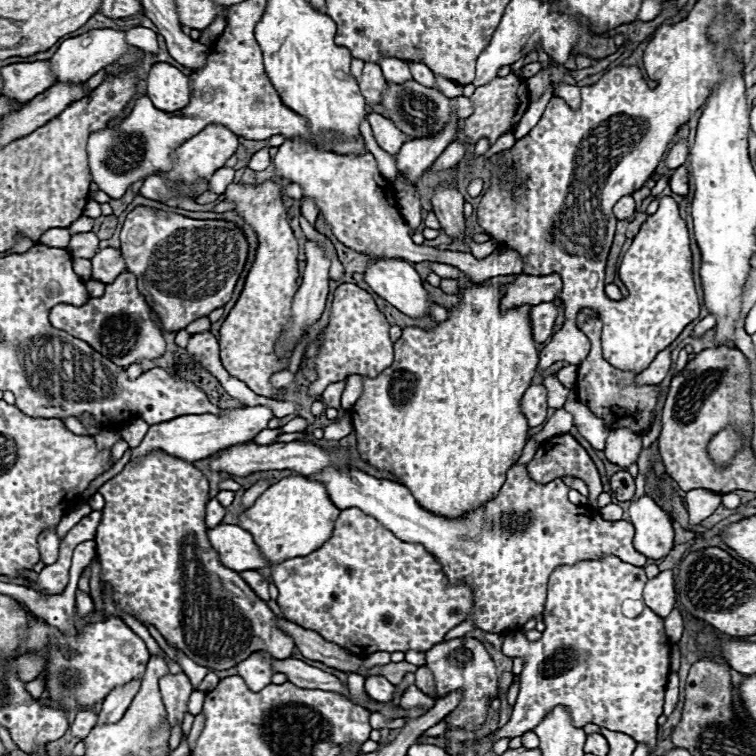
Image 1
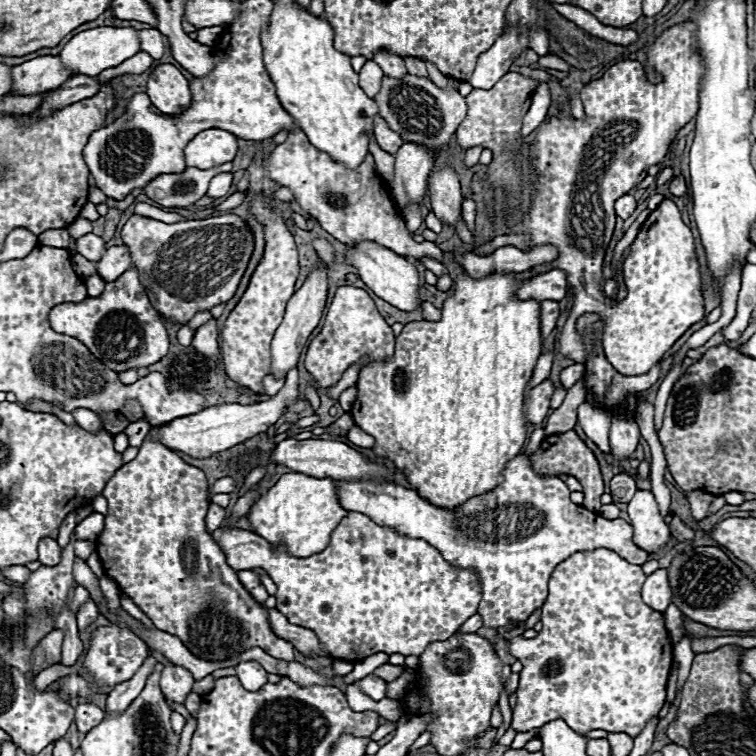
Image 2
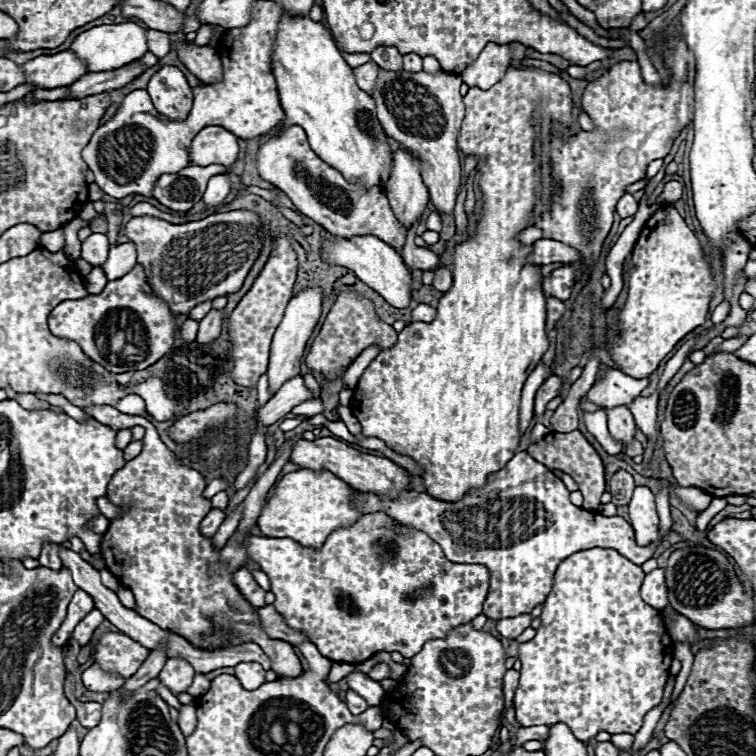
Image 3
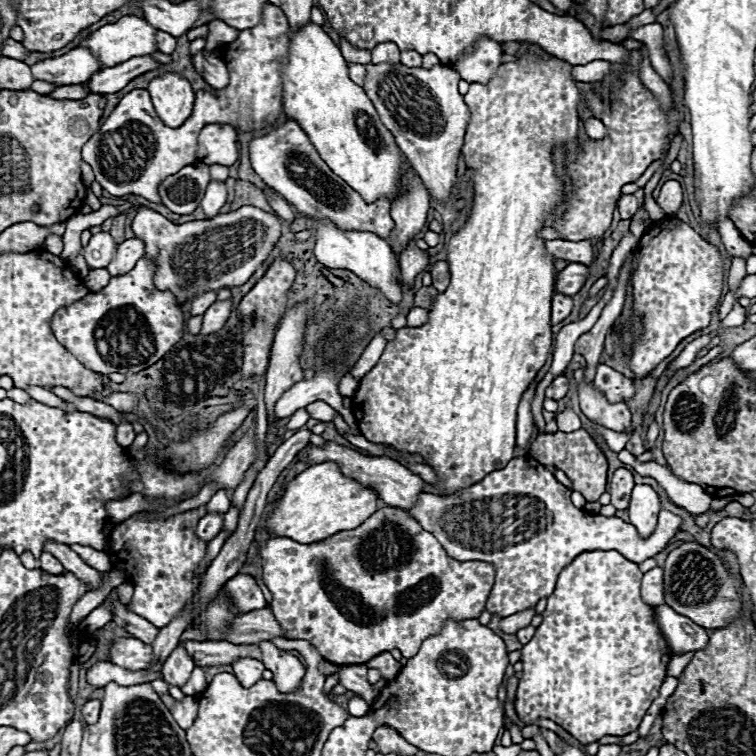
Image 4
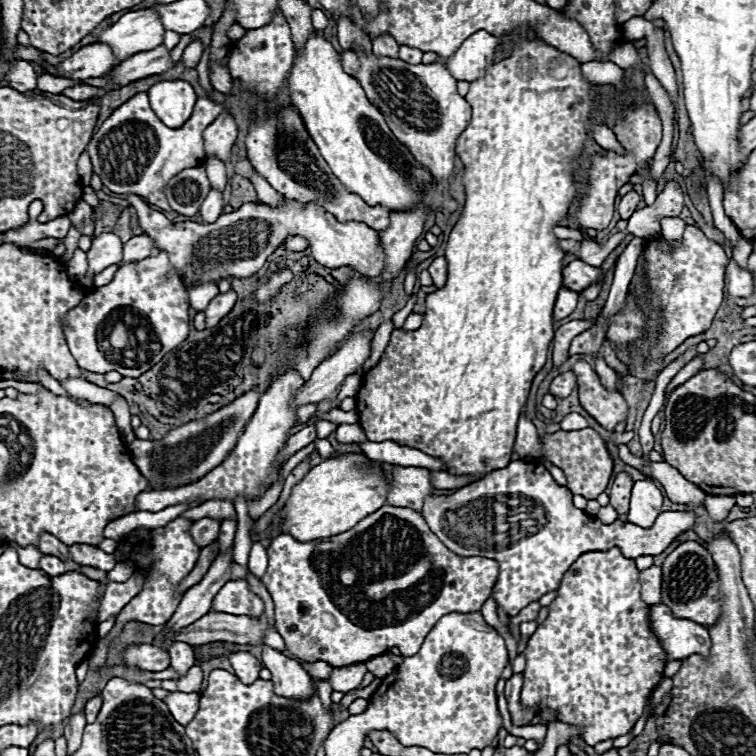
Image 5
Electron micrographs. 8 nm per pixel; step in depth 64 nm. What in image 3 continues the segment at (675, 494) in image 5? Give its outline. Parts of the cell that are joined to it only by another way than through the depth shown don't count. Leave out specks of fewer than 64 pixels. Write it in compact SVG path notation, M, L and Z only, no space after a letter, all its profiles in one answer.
M674 484L672 486L674 488L674 494L682 500L682 502L686 502L692 510L696 510L696 512L702 512L704 508L708 508L708 504L710 504L710 500L712 500L712 496L710 494L706 494L702 488L682 488L682 486L678 486L678 484Z

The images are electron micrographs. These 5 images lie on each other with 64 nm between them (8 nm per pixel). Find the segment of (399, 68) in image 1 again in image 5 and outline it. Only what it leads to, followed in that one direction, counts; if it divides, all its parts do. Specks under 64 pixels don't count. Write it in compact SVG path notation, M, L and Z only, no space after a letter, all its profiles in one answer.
M378 36L372 42L374 54L376 56L388 56L388 58L398 58L398 44L392 40L392 36Z

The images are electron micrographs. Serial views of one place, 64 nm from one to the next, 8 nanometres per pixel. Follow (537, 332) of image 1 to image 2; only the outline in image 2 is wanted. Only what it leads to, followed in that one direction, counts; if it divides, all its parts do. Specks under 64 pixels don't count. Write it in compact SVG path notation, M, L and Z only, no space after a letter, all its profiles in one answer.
M552 300L540 302L540 334L542 334L542 338L546 338L554 330L558 314L560 314L558 302L552 302Z

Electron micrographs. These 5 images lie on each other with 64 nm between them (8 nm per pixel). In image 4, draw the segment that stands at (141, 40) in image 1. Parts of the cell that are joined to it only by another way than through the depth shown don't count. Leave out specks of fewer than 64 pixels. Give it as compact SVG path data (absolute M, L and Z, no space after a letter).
M162 30L156 32L156 50L158 52L172 54L174 52L174 46L176 46L176 38L174 36L170 36L168 32L162 32Z

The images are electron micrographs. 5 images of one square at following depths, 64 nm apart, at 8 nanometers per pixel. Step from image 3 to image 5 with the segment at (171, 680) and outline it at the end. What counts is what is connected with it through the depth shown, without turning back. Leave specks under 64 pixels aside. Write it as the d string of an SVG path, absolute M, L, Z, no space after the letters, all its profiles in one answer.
M186 642L172 644L168 654L170 654L170 668L178 672L178 678L182 678L194 666L194 662L196 662L194 652L192 652L190 644L186 644Z

